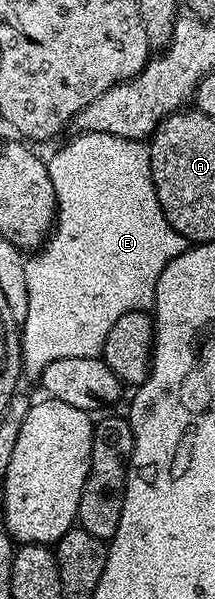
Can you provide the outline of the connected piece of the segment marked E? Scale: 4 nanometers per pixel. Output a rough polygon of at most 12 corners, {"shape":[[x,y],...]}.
{"shape":[[146,142],[46,160],[53,234],[25,265],[22,370],[98,356],[189,246]]}

